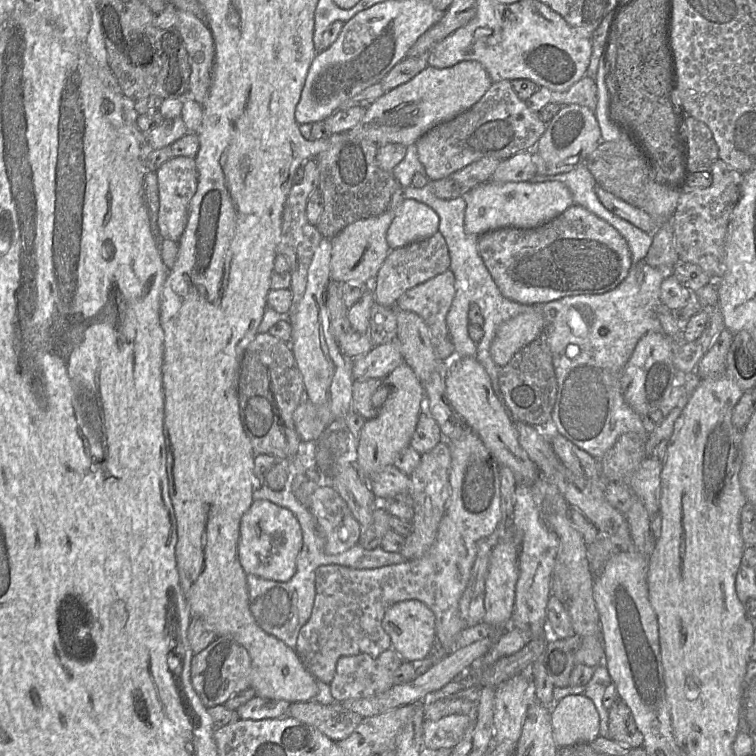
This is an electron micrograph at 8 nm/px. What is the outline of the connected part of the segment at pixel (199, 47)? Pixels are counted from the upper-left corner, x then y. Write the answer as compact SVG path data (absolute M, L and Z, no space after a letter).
M178 10L176 29L182 35L189 61L191 75L183 101L192 99L203 104L208 96L215 61L215 43L207 23L185 10Z

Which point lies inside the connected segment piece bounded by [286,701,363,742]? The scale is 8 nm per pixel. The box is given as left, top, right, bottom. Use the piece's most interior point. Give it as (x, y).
(337, 723)

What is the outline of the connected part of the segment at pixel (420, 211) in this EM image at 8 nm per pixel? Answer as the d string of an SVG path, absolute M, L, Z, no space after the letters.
M405 198L396 209L387 230L386 240L391 249L427 239L439 230L440 218L428 205Z

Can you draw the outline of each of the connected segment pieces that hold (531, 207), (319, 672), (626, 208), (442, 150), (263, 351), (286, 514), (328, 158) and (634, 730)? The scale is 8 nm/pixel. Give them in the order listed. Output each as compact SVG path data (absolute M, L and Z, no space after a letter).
M489 180L462 197L466 201L465 229L477 236L499 228L536 228L556 218L574 204L571 191L559 181L496 183Z
M464 425L464 431L458 439L447 441L447 443L451 454L450 495L436 539L422 557L376 569L354 569L341 565L325 565L316 570L312 613L299 631L295 650L306 669L317 680L330 684L340 657L358 654L377 656L391 649L391 639L383 630L381 623L386 611L395 603L417 600L434 613L436 646L439 645L442 651L447 651L455 636L466 628L459 613L459 600L471 576L478 542L494 536L501 522L501 483L499 464L492 457L480 437L467 425Z
M596 183L596 193L606 209L644 232L654 232L654 222L642 209L614 196Z
M509 80L494 82L469 110L433 127L416 142L418 159L425 168L427 178L439 180L485 157L508 159L519 152L533 150L546 126L539 113L531 111L526 101L518 97Z
M258 332L248 345L242 359L238 380L238 399L241 422L256 454L270 454L278 460L289 460L298 454L302 440L295 428L293 414L305 400L305 386L290 343L280 340L269 332Z
M254 500L240 521L238 558L246 575L285 582L296 571L302 542L301 526L289 509L269 500Z
M366 139L338 141L315 158L320 171L319 188L324 207L317 228L329 239L355 221L383 214L400 186L392 171L383 170L376 161L378 145Z
M619 698L608 710L609 739L631 749L643 746L644 738L636 726L633 715Z

